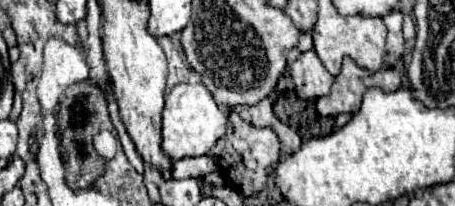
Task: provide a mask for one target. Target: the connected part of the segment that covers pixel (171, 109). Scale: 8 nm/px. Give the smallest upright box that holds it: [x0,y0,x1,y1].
[161,82,227,160]

